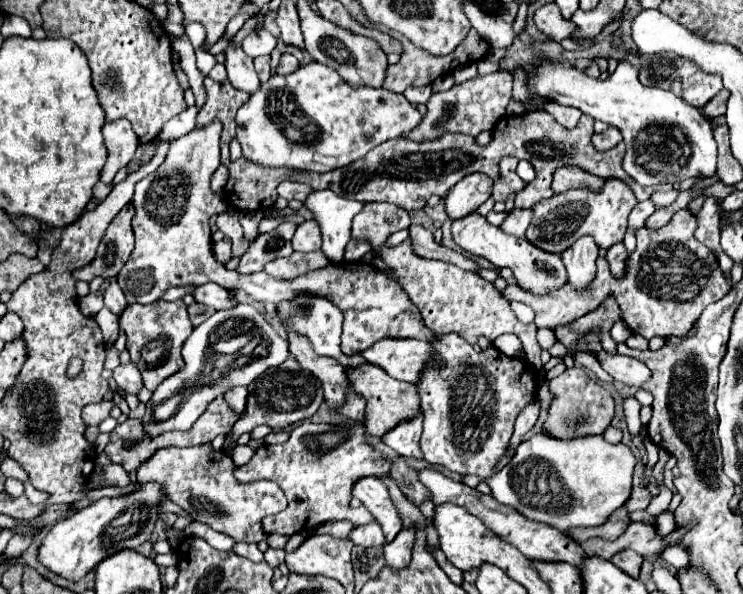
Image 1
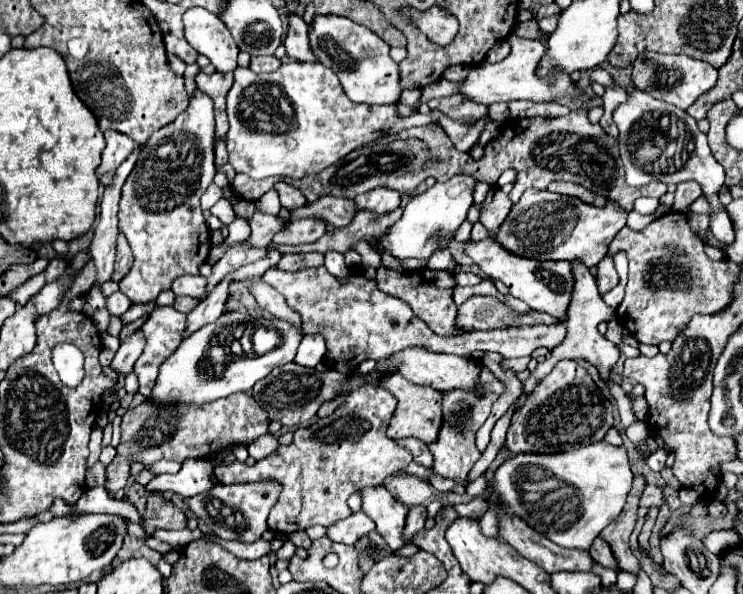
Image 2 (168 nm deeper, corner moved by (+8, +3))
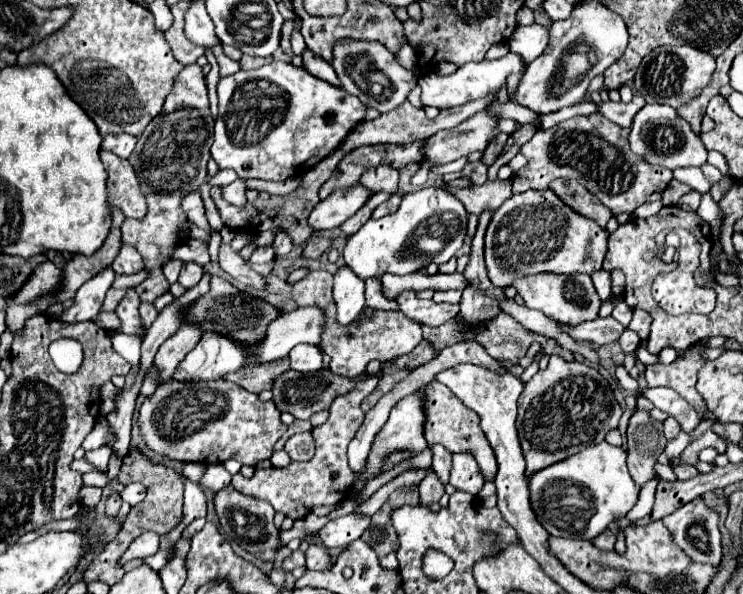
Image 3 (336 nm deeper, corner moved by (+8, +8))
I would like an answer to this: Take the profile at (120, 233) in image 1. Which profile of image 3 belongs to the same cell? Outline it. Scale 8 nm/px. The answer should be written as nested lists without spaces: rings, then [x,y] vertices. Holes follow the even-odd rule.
[[[123,244],[119,256],[113,262],[113,270],[117,274],[135,274],[135,272],[139,272],[143,268],[145,268],[145,264],[143,264],[143,258],[139,256],[139,252],[135,248]]]

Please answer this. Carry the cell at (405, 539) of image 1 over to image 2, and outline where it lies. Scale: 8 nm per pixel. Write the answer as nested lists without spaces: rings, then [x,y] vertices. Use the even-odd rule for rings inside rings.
[[[411,507],[409,513],[407,513],[407,521],[405,521],[405,527],[403,527],[403,539],[405,541],[411,541],[411,537],[423,529],[423,523],[425,523],[427,515],[425,515],[425,507]]]

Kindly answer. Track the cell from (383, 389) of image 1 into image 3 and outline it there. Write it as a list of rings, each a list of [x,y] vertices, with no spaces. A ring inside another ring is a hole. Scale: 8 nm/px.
[[[431,382],[429,386],[425,386],[425,408],[427,408],[425,438],[427,438],[429,446],[443,444],[451,452],[467,452],[467,454],[471,454],[477,460],[485,480],[493,482],[495,472],[497,472],[497,460],[495,460],[495,454],[491,452],[491,444],[487,444],[487,438],[483,436],[483,430],[479,426],[479,416],[475,416],[475,412],[465,408],[453,396],[453,392],[445,384],[439,384],[439,382]]]

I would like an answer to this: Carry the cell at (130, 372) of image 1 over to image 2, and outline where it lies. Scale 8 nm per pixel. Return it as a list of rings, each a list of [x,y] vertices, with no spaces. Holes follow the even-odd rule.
[[[133,333],[125,341],[121,341],[121,347],[115,353],[115,359],[111,361],[111,369],[117,373],[123,373],[123,375],[129,375],[133,371],[137,357],[141,355],[141,351],[143,351],[143,337],[141,337],[141,333]]]

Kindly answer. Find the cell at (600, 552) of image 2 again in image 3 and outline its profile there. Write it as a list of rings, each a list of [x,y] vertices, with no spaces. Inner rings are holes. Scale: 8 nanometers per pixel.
[[[605,530],[603,534],[599,534],[595,540],[593,540],[593,544],[597,546],[597,548],[601,548],[601,550],[613,550],[613,546],[615,546],[615,532],[613,530]]]

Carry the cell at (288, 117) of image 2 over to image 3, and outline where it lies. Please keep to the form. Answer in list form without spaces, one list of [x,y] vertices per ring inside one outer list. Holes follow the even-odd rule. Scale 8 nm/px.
[[[271,62],[257,70],[239,70],[227,78],[221,78],[217,84],[217,98],[219,112],[215,120],[211,156],[219,168],[233,168],[243,180],[287,180],[293,176],[303,176],[307,168],[313,168],[327,158],[345,140],[349,130],[365,116],[365,106],[357,100],[357,96],[311,76],[305,68],[297,68],[291,62]]]

